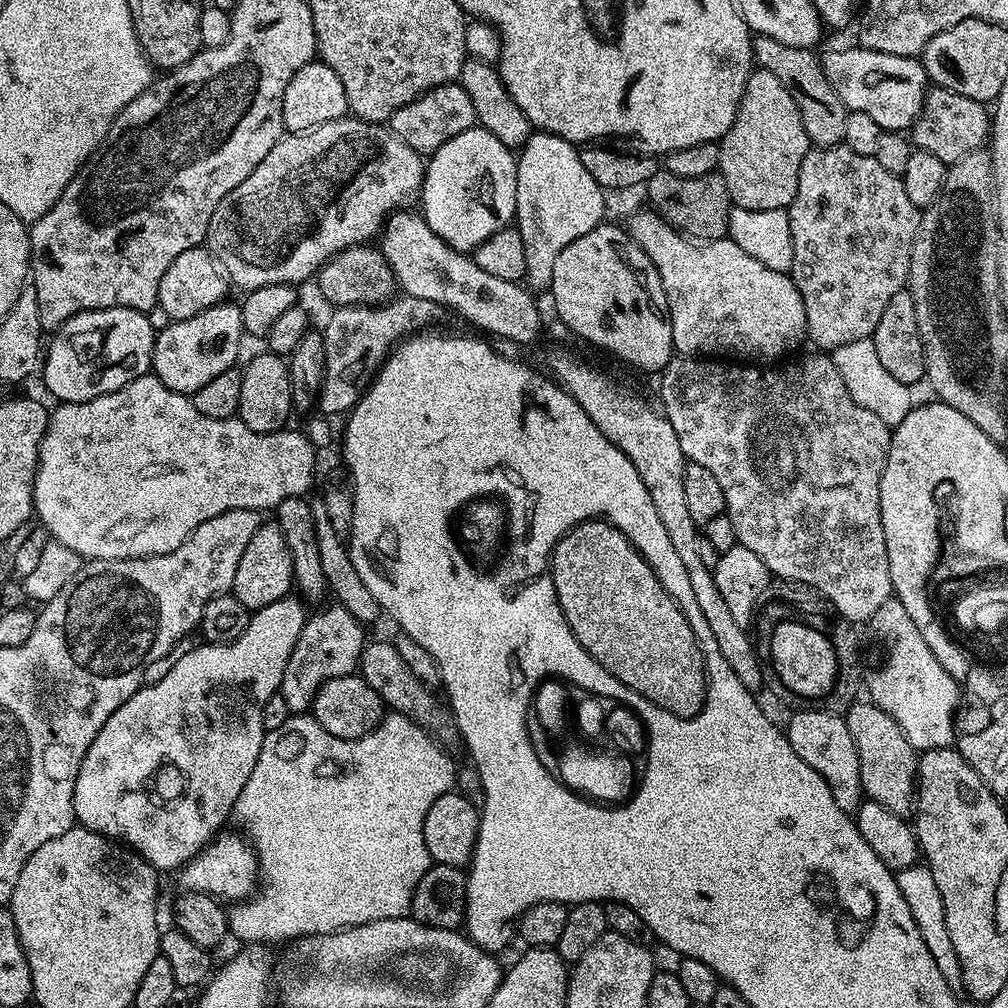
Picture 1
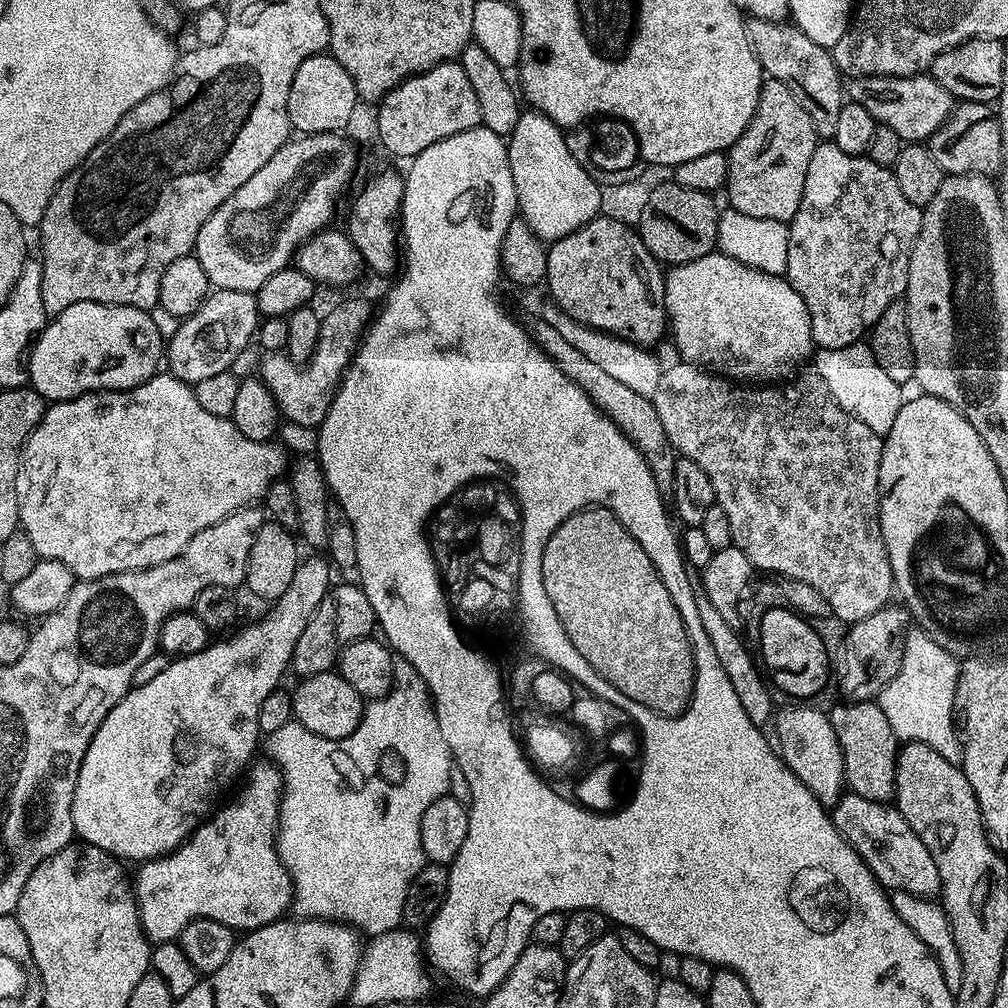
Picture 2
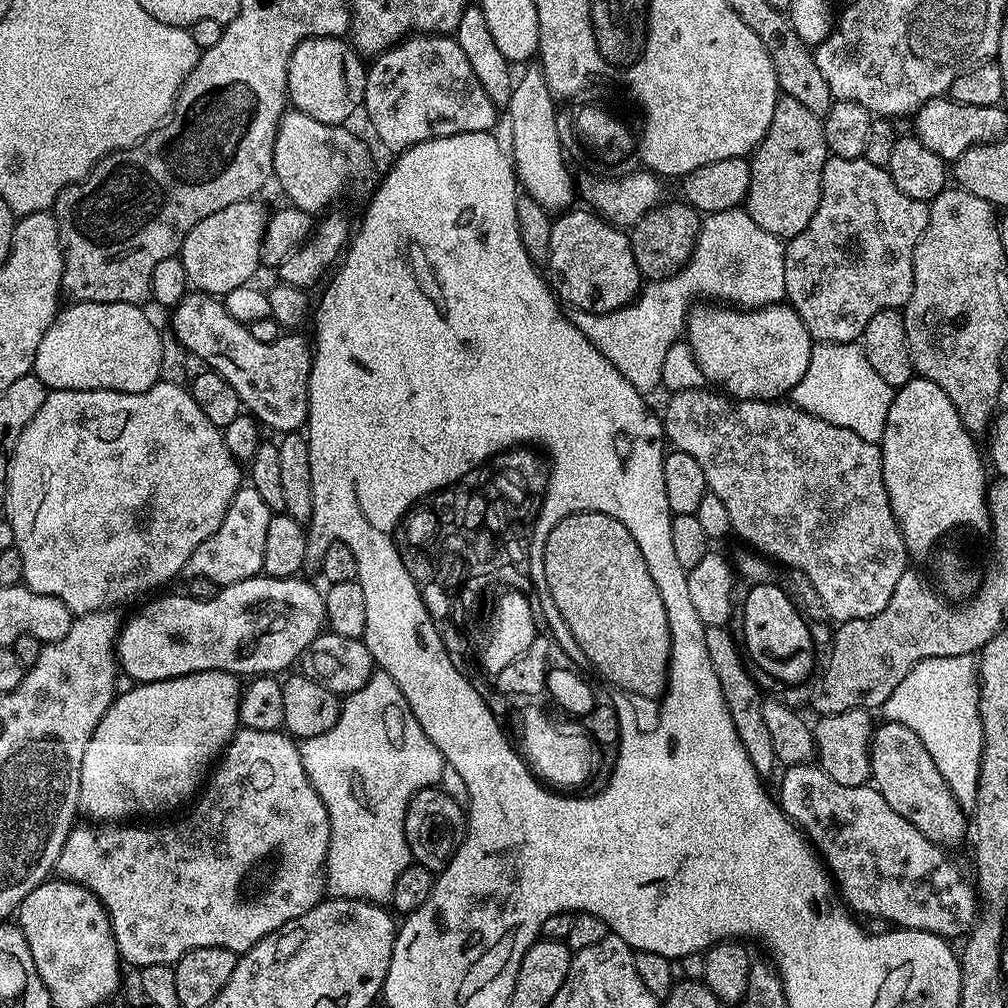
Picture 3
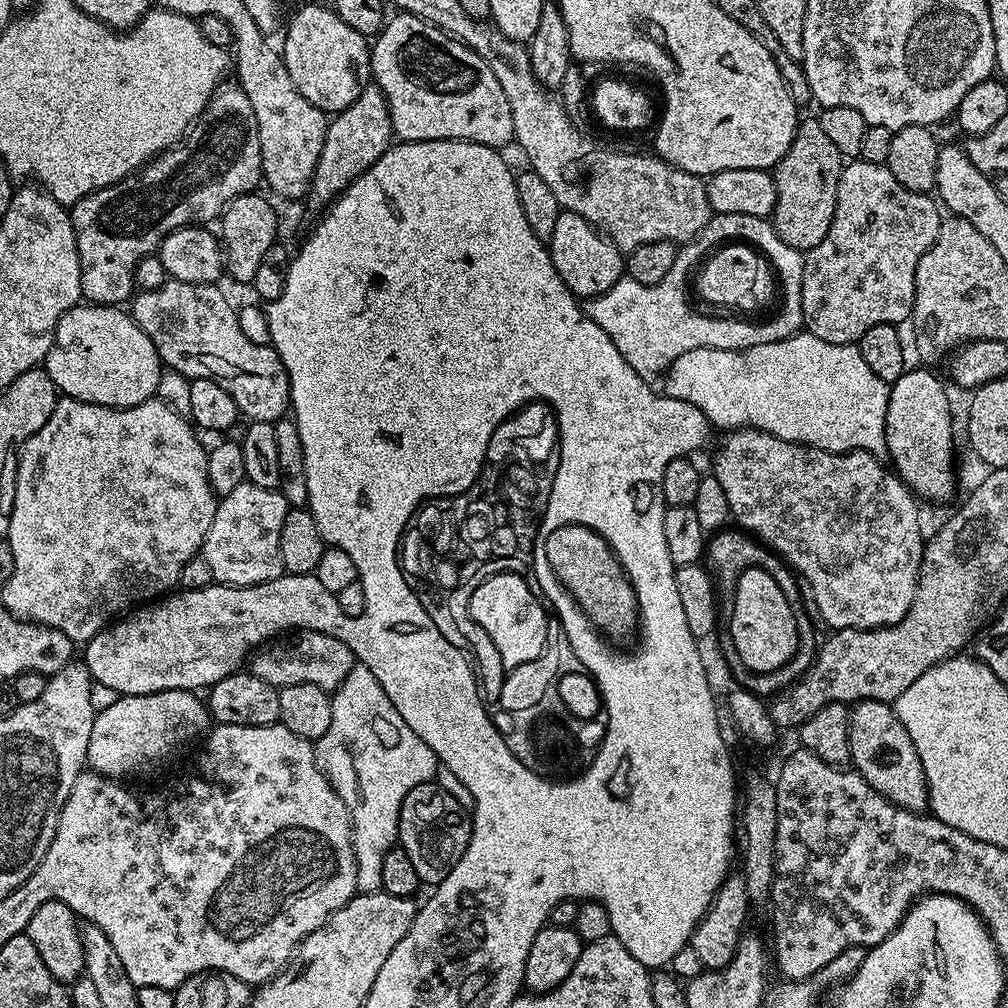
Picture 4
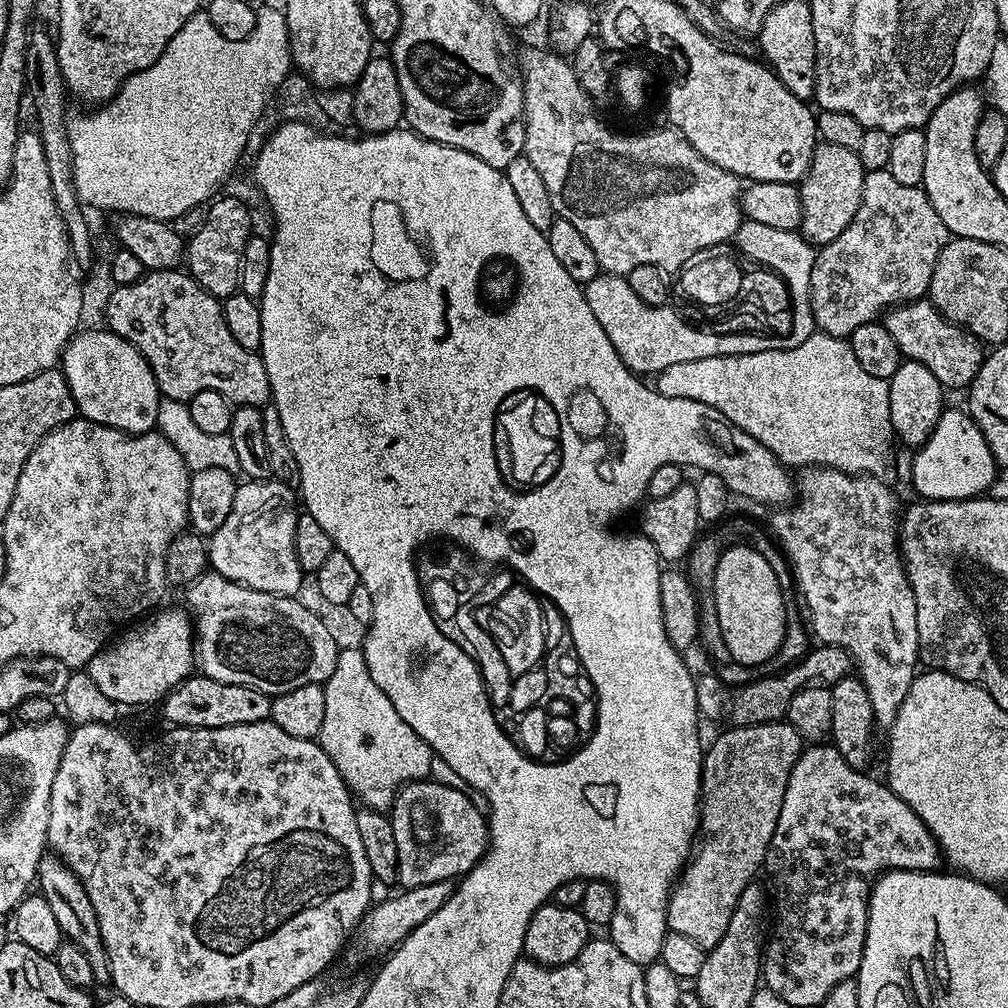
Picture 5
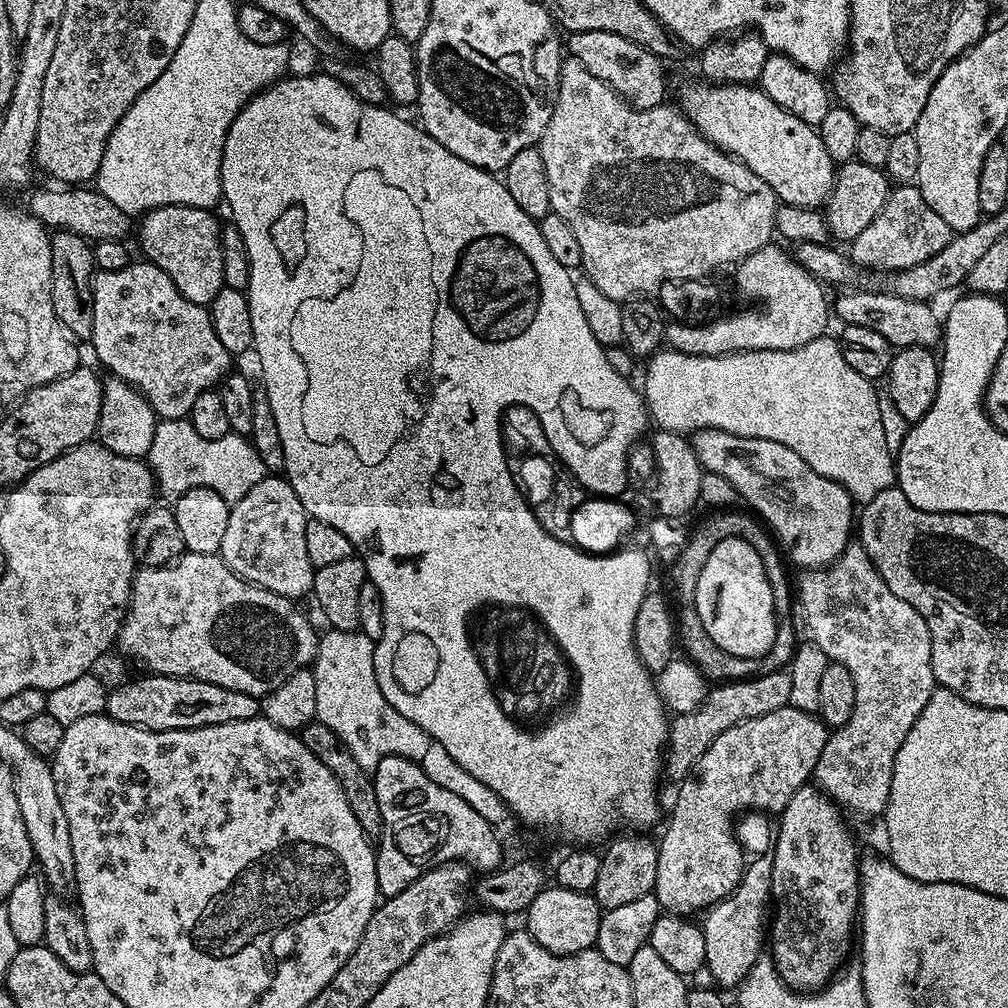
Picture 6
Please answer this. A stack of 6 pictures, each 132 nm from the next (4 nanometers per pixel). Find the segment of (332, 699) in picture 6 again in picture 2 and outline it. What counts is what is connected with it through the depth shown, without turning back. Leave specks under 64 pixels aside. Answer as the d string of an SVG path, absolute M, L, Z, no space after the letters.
M396 658L391 661L390 672L394 679L391 681L388 693L369 699L364 706L362 722L358 722L358 730L341 740L327 740L321 736L302 734L299 724L294 722L294 730L286 730L286 771L284 777L284 794L280 797L280 826L276 830L276 849L280 861L292 879L292 894L294 897L294 912L300 918L319 918L335 920L359 930L365 937L381 936L387 932L397 931L401 927L406 906L406 890L410 890L410 882L422 870L426 857L422 850L422 814L430 802L438 802L438 798L449 795L454 776L454 761L450 746L446 746L446 738L442 738L442 726L438 726L436 709L432 707L432 698L424 680L410 666L410 662Z

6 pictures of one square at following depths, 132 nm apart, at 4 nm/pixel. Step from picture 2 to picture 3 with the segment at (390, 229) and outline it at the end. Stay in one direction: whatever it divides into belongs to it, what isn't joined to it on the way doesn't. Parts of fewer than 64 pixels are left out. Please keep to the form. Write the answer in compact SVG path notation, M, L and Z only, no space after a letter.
M285 111L274 138L272 175L288 195L287 203L303 212L323 213L344 192L347 184L360 188L372 176L372 156L368 148L343 124L314 122L310 114Z

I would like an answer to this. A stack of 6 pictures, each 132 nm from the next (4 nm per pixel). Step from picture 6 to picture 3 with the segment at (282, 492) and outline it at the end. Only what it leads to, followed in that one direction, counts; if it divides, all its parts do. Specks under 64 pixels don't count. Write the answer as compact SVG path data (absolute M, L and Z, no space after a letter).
M242 486L234 494L226 514L222 518L222 526L190 554L186 572L189 577L201 576L210 578L218 586L242 582L251 576L261 575L264 571L262 558L266 555L266 530L270 526L270 518L273 516L270 506L262 502L258 490L250 486Z

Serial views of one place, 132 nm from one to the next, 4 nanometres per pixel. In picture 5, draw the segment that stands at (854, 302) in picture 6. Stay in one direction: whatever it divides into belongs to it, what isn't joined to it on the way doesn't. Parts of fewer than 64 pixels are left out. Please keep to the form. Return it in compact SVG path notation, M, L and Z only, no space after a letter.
M931 299L910 300L889 308L882 322L890 330L890 338L898 342L901 357L918 362L938 378L940 387L967 389L978 374L986 355L986 348L971 332L959 324L949 324L944 315L932 305Z

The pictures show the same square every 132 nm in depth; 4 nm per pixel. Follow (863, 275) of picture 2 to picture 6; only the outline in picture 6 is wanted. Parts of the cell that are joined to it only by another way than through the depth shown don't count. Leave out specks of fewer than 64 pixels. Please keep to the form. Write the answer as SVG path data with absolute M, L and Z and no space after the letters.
M896 186L889 191L888 201L878 210L874 222L858 234L856 240L851 241L850 257L856 265L864 270L879 270L881 273L904 271L908 267L918 266L919 263L926 262L933 258L944 246L951 242L954 233L946 222L942 222L939 214L934 214L930 206L926 206L926 198L922 198L920 189L915 186Z

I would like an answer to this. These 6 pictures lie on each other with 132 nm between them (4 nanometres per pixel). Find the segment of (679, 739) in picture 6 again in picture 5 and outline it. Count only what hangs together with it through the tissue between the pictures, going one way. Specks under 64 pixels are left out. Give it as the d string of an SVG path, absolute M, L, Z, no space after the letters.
M833 644L816 646L816 649L797 668L788 668L777 676L764 676L761 680L752 680L737 696L735 693L730 700L731 723L743 726L783 721L790 706L790 698L794 698L794 694L798 694L800 688L811 685L813 682L831 686L849 675L853 668L854 661L843 648L835 648Z

